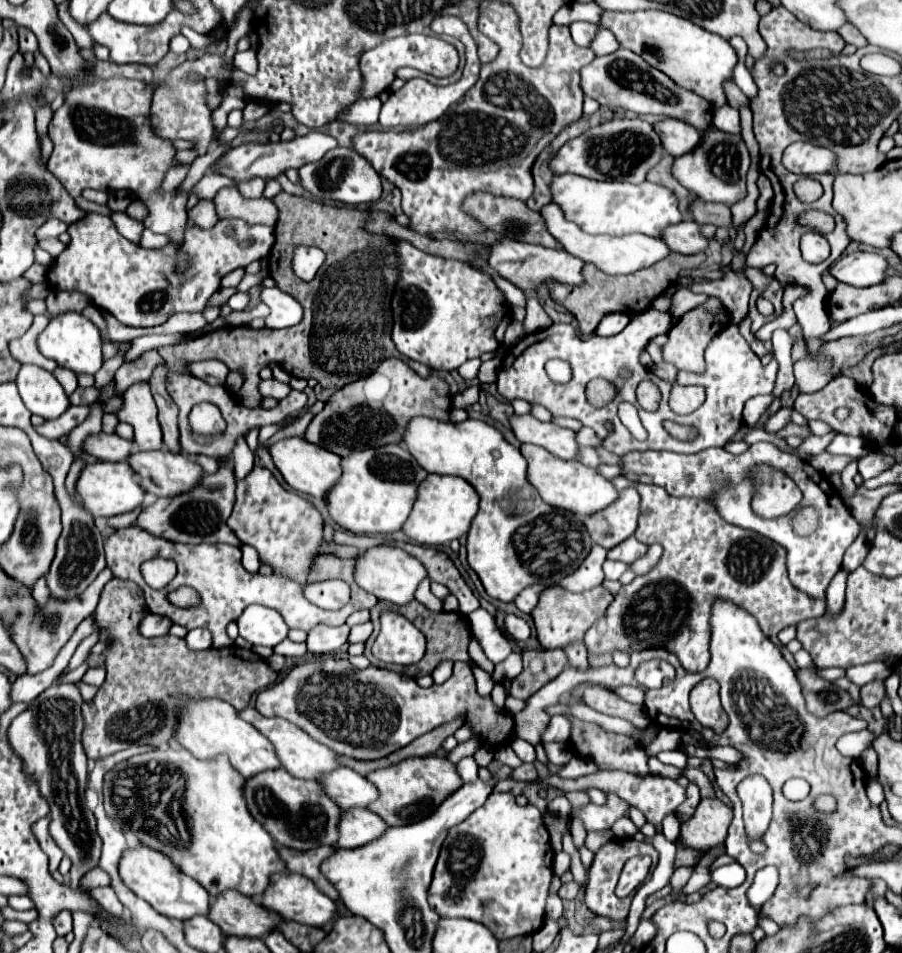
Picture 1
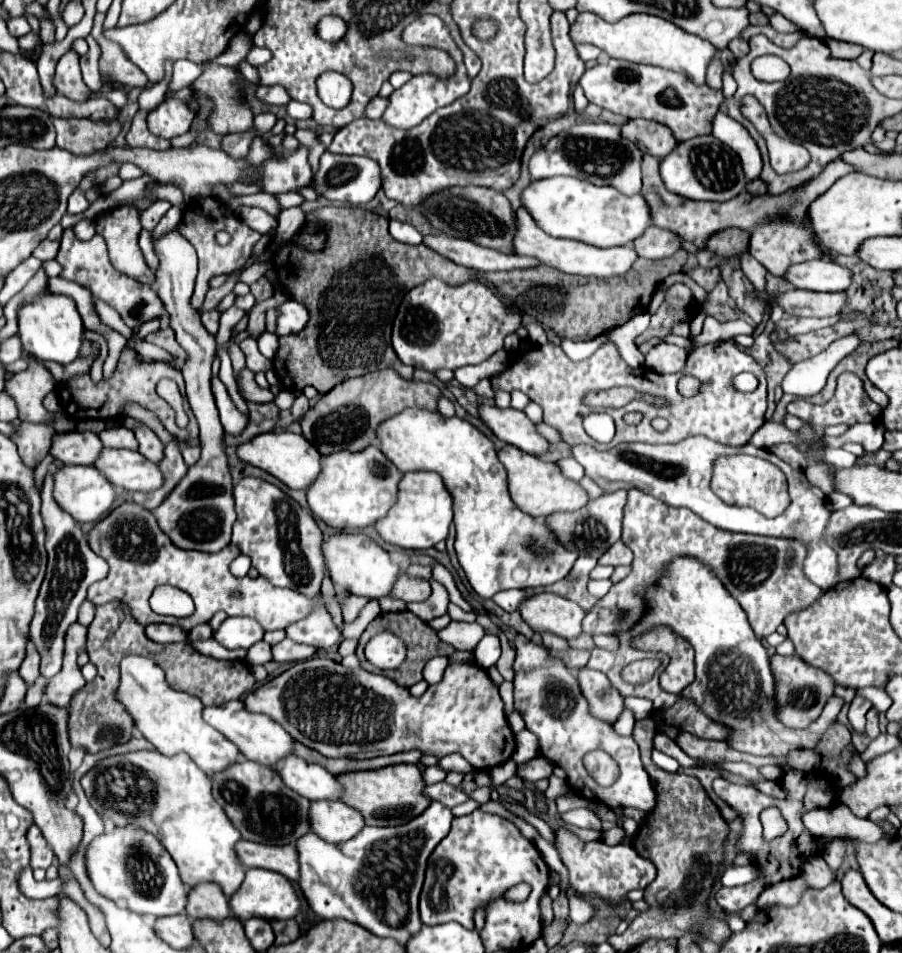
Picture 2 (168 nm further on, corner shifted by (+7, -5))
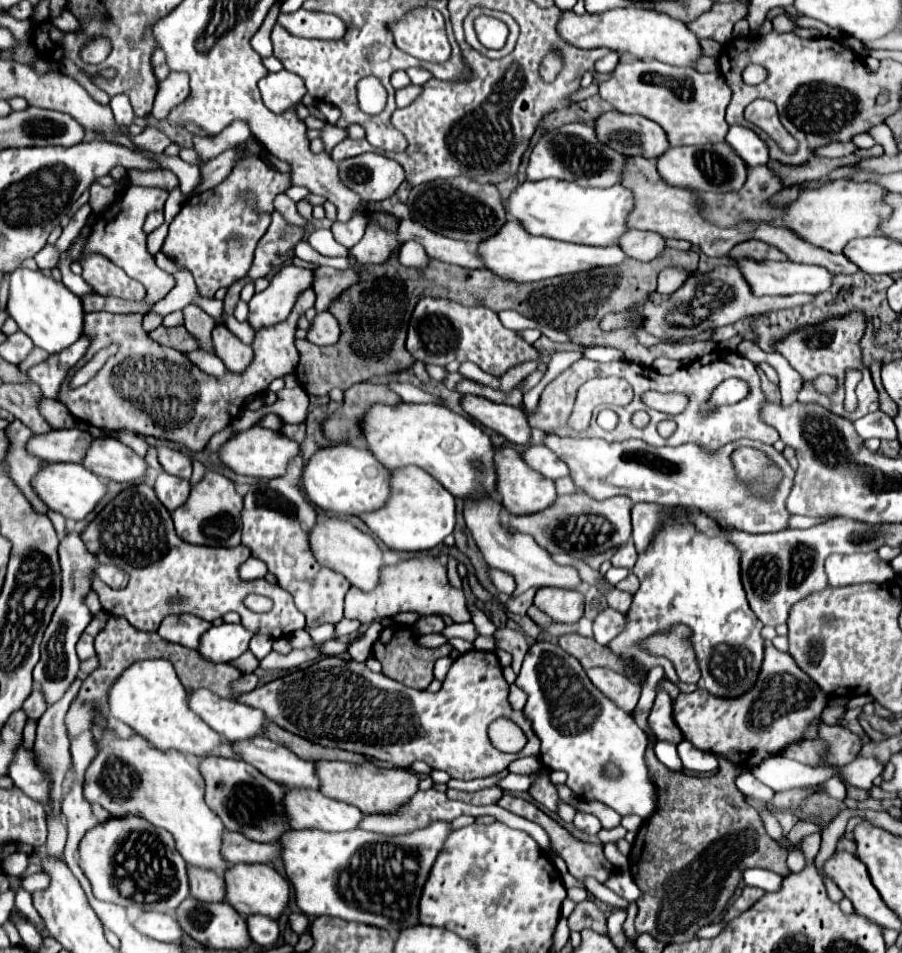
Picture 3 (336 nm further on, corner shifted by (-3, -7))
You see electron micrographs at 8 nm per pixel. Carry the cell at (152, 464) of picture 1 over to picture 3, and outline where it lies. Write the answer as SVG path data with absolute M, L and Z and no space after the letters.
M112 436L94 438L82 464L100 478L114 482L140 482L148 470L142 456Z

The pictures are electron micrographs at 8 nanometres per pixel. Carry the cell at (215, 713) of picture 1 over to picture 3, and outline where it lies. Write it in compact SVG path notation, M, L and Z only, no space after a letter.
M164 658L138 660L116 680L108 694L110 712L134 728L142 738L150 740L158 750L178 750L196 758L206 758L222 744L216 734L200 716L188 708L188 694L172 666Z

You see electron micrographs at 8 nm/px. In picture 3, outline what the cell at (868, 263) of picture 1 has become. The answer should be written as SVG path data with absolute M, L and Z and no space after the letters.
M736 260L740 264L740 272L746 278L746 282L750 284L752 292L758 296L764 294L820 294L824 290L828 290L832 286L832 274L828 270L822 270L822 266L814 266L814 264L798 264L792 260L784 260L784 262L752 262L752 260Z

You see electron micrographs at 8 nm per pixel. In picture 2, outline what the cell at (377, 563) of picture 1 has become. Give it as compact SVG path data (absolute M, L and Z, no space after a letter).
M362 532L354 534L332 534L322 542L322 556L330 574L330 580L340 588L356 596L368 596L368 598L382 598L390 592L394 580L398 578L400 570L390 562L390 556L386 550L382 550L372 538L368 538Z

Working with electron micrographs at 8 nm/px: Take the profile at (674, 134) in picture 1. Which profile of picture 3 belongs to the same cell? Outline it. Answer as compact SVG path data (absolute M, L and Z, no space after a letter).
M606 112L594 124L598 138L624 156L660 158L670 148L664 130L642 116Z

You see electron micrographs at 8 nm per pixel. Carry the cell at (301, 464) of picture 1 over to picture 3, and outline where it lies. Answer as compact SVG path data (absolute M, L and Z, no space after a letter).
M252 426L248 430L240 432L236 438L228 440L220 448L220 460L226 466L230 466L236 474L252 476L252 478L266 478L266 480L284 476L288 462L300 454L302 454L302 446L296 440L286 438L278 430L268 430L268 428L260 428L260 426Z

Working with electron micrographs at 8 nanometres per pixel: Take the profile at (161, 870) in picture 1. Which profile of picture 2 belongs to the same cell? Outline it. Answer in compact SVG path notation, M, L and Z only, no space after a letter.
M128 824L96 836L86 848L86 872L100 896L132 912L154 918L184 912L188 888L180 880L178 868L166 848L142 828Z

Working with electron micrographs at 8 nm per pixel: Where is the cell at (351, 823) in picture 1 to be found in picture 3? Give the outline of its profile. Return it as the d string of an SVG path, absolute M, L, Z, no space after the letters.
M288 790L286 814L294 830L316 828L322 832L356 830L364 814L344 802L332 800L316 790Z

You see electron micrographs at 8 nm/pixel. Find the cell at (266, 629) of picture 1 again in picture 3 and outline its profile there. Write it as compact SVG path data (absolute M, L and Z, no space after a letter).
M242 624L212 626L200 640L198 652L210 662L230 662L248 650L248 642L254 634L244 630Z

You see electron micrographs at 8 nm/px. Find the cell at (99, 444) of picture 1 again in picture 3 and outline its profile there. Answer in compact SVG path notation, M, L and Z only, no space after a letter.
M78 428L52 430L46 434L34 436L28 442L28 452L42 458L46 464L50 462L80 464L90 444L92 444L92 436L86 430L78 430Z

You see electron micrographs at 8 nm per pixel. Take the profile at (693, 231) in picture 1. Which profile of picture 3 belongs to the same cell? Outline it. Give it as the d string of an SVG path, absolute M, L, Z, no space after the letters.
M630 230L620 238L620 248L636 260L648 262L654 260L666 250L666 240L656 232L642 232L642 230Z

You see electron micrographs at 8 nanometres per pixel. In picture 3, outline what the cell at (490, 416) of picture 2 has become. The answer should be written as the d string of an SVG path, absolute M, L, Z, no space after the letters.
M466 394L462 398L462 408L476 418L482 426L502 434L512 444L528 444L532 428L528 426L528 416L524 410L508 406L508 404L496 404L490 402L484 396L472 396Z

